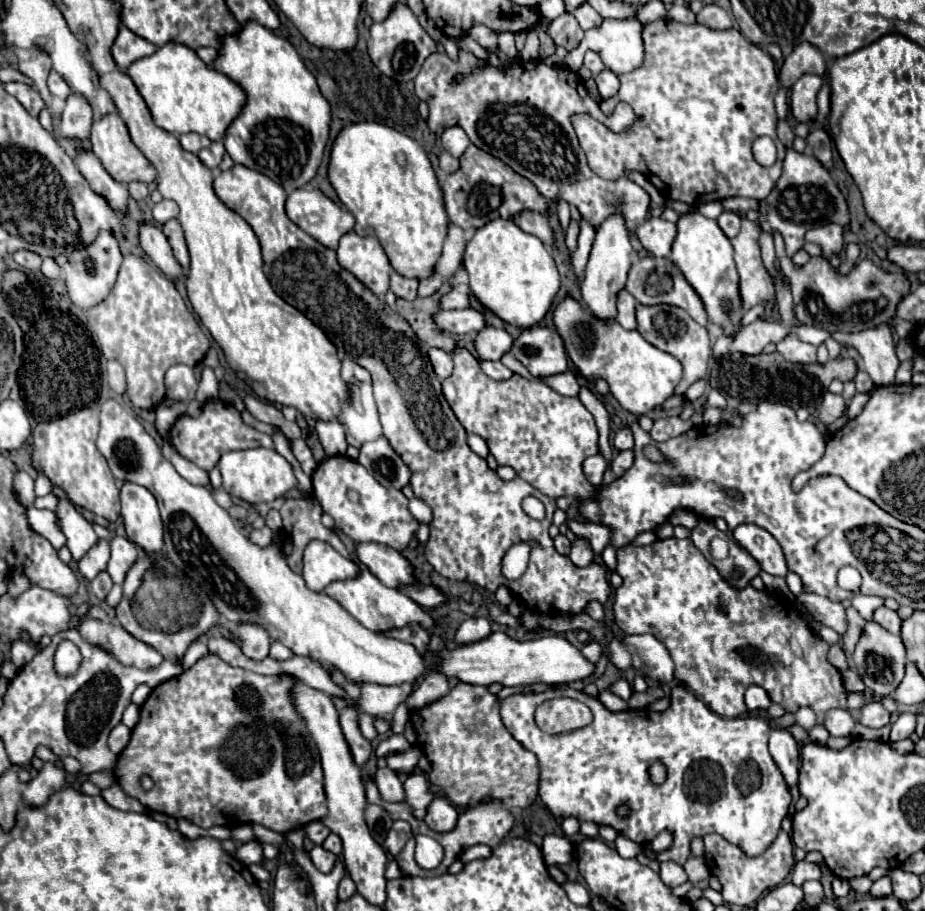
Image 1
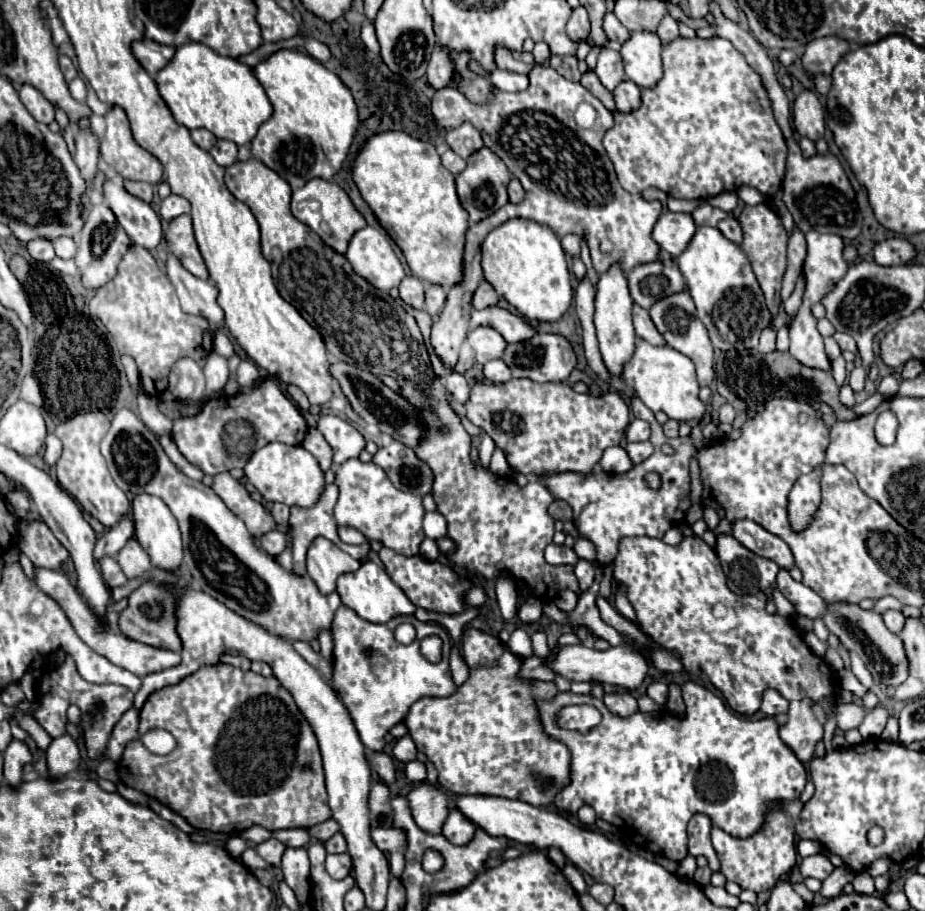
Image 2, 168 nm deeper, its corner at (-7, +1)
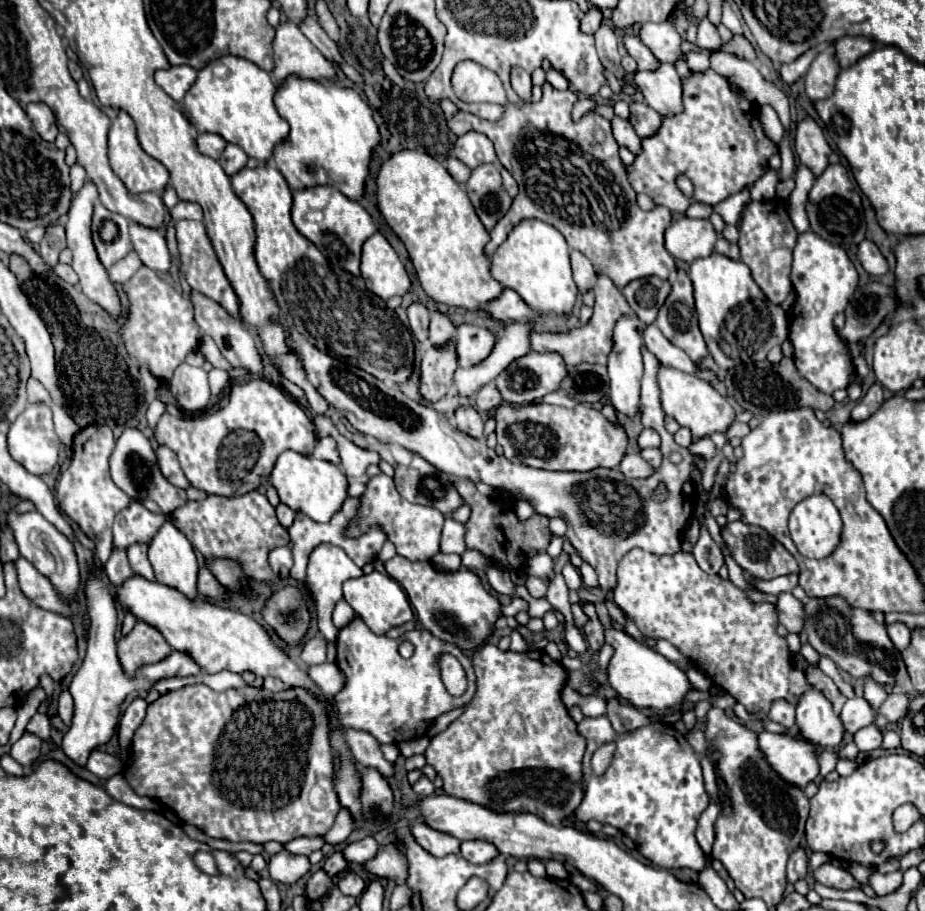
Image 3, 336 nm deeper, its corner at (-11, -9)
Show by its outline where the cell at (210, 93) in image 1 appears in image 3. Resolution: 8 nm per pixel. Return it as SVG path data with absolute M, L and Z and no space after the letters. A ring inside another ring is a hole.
M227 54L211 60L197 72L197 80L187 90L181 106L185 108L197 132L219 134L225 142L243 148L247 156L265 162L271 158L273 146L289 132L289 124L275 110L273 94L275 84L265 70L249 60Z

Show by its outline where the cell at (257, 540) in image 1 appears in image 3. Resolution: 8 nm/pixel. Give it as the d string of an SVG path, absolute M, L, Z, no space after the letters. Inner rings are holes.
M287 546L273 548L273 550L269 552L269 566L271 566L271 570L281 578L290 577L290 570L293 566L291 548L287 548Z

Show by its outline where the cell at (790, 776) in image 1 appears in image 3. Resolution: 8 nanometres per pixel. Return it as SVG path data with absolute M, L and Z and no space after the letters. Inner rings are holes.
M811 690L805 692L797 704L797 724L795 724L801 732L801 736L821 748L837 748L841 738L843 738L843 724L839 720L839 716L833 712L831 702L823 696L823 692L819 690Z

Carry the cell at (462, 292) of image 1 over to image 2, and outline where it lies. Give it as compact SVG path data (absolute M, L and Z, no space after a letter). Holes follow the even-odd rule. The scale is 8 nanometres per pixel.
M481 282L475 296L473 296L473 308L481 310L481 308L487 308L487 306L495 306L499 302L499 294L495 292L495 288L489 284L489 282Z

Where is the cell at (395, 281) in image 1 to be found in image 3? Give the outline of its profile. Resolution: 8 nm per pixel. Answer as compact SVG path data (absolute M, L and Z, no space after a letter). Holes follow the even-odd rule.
M413 302L407 308L407 316L409 316L413 336L419 338L419 340L425 340L427 338L427 328L429 328L429 310L427 310L427 306L421 304L421 302Z

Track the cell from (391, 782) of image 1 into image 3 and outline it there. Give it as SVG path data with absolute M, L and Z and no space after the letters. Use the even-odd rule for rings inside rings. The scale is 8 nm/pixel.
M351 728L345 732L345 736L351 748L351 754L355 756L361 768L375 768L383 778L391 778L395 774L395 766L389 760L385 760L373 736L367 736L367 732L355 732Z

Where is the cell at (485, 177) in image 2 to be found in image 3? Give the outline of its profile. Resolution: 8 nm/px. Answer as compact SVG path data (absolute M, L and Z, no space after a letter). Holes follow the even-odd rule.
M481 164L471 172L467 194L487 230L491 230L511 206L511 198L503 188L501 174L495 164Z

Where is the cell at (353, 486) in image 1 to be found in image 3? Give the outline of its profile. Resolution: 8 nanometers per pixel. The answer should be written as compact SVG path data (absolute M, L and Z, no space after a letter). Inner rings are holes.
M377 474L369 478L365 492L361 494L361 504L357 508L355 518L347 524L345 534L347 538L357 538L371 528L379 528L387 532L387 538L397 546L397 554L405 556L407 560L431 560L439 552L439 536L443 528L445 516L441 512L435 512L431 506L421 506L421 504L411 504L399 496L395 490L393 478L387 474Z

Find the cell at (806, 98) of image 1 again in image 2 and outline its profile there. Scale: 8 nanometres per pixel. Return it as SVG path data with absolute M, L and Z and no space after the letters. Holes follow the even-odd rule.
M803 90L793 104L793 126L799 132L799 136L805 136L809 140L819 140L825 132L825 120L823 120L823 106L817 100L817 94L811 90Z

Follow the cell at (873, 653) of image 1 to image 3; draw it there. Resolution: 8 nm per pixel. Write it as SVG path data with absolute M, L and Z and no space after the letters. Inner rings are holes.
M831 596L823 600L805 602L805 632L809 644L823 656L829 656L841 670L855 678L873 678L881 686L895 686L907 678L907 668L903 664L901 652L893 646L887 636L885 624L879 624L871 612L861 608L851 608L843 598Z

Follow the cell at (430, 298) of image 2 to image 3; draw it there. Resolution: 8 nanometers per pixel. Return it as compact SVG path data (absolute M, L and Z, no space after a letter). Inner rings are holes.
M435 310L435 312L431 314L429 338L431 338L431 342L433 342L435 346L441 346L441 344L445 344L447 340L455 338L455 326L453 326L453 322L449 320L447 314L443 314L443 312L439 312L439 310Z

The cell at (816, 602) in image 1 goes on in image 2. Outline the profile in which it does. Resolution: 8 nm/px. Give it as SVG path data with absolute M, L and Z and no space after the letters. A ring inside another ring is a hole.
M781 570L777 576L777 586L783 592L783 596L795 606L795 612L799 616L807 616L807 618L821 618L827 610L827 604L823 602L823 598L813 592L811 588L807 588L803 582L795 582L787 570Z

